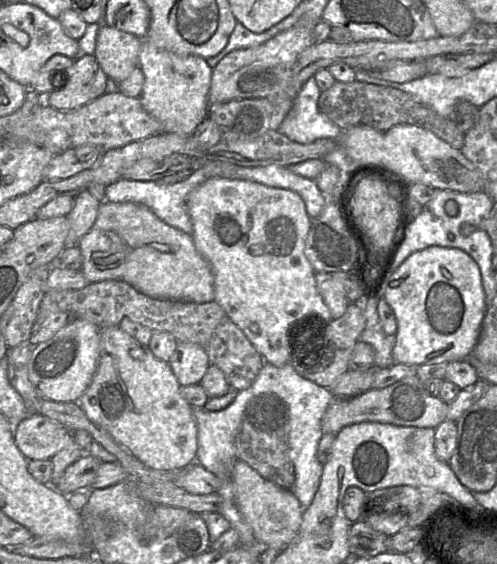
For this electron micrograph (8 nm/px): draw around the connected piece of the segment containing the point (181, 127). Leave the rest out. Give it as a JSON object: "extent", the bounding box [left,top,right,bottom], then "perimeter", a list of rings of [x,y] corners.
{"extent":[138,38,213,135],"perimeter":[[[145,38],[142,39],[138,62],[145,76],[139,96],[143,108],[163,124],[164,133],[192,135],[208,115],[213,69],[208,65],[207,59],[166,51]]]}

